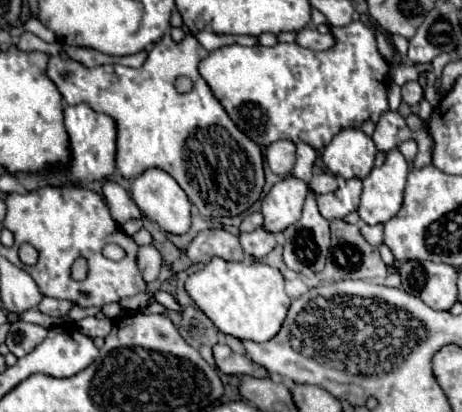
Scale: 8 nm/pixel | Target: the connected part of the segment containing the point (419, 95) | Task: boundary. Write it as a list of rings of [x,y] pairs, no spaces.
[[[409,81],[401,87],[403,93],[403,101],[409,105],[417,105],[423,99],[423,87],[419,85],[419,81]]]

